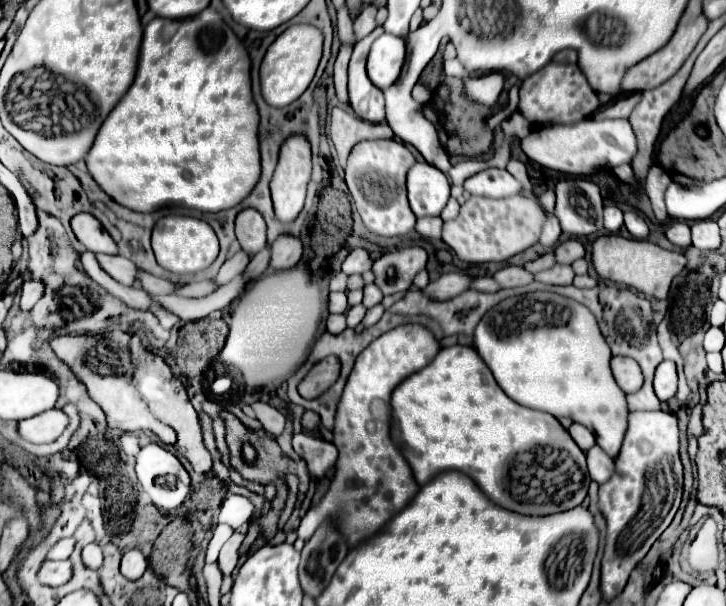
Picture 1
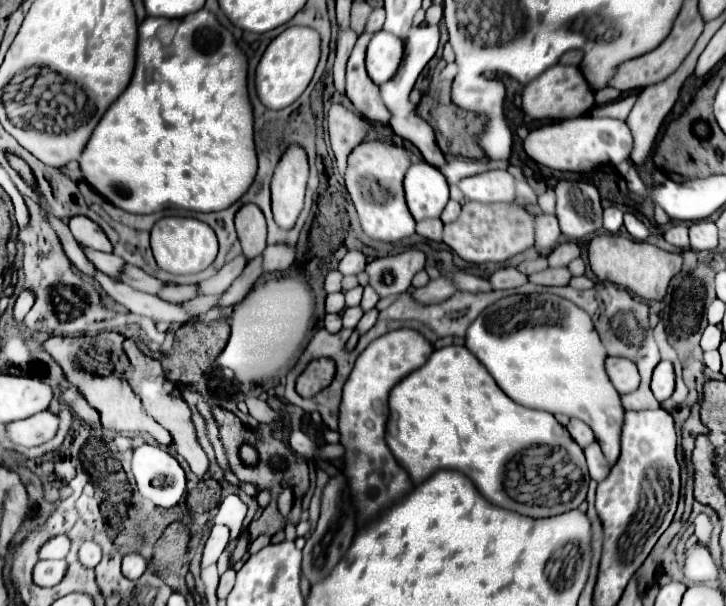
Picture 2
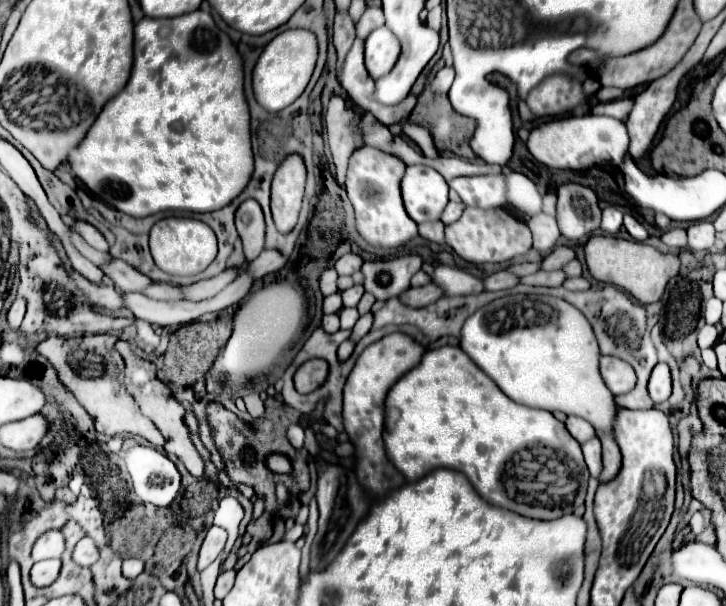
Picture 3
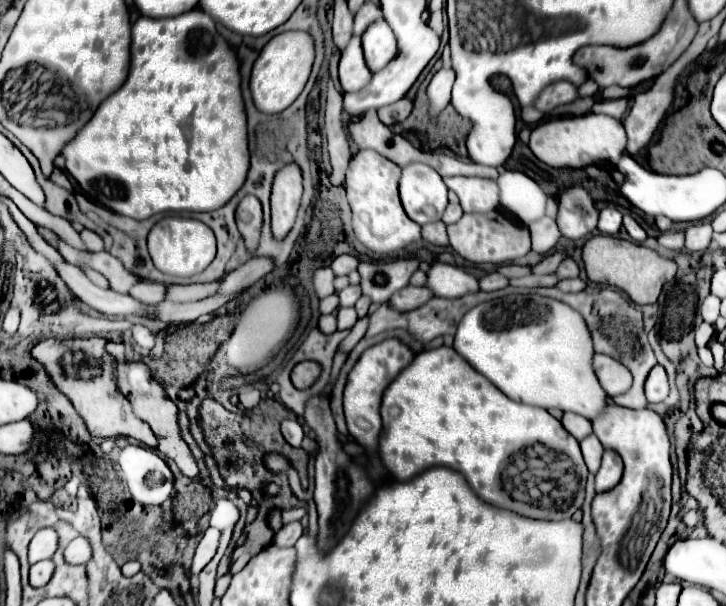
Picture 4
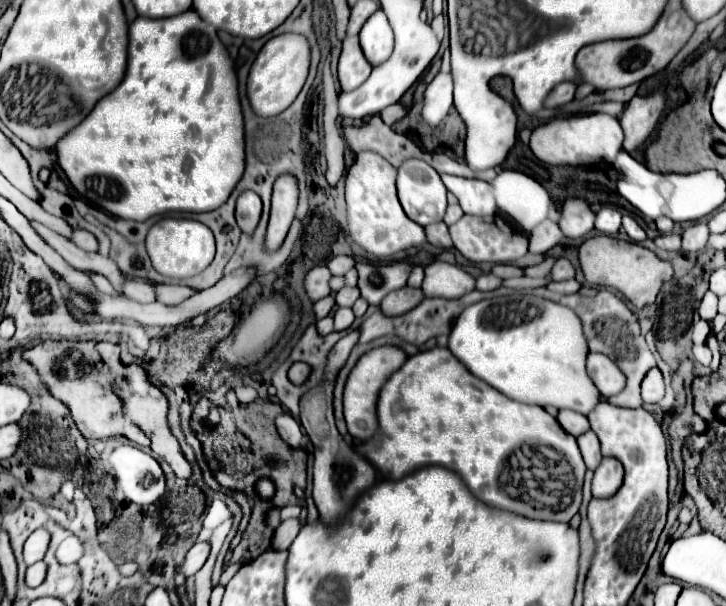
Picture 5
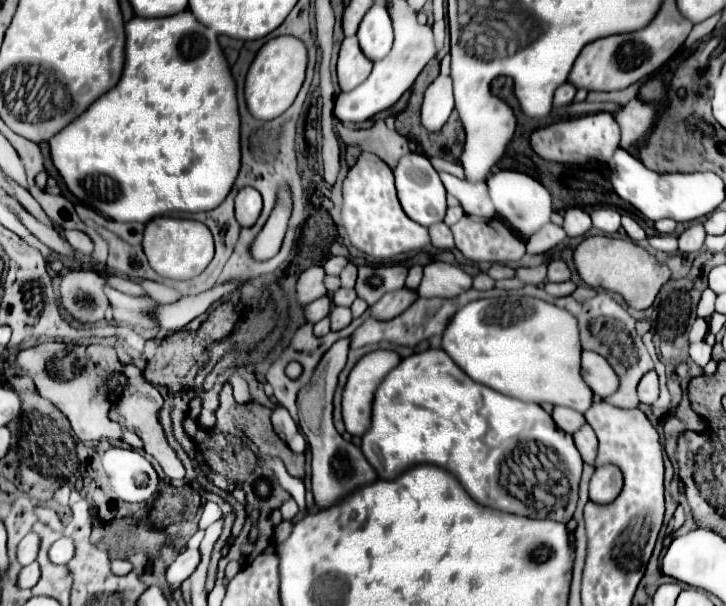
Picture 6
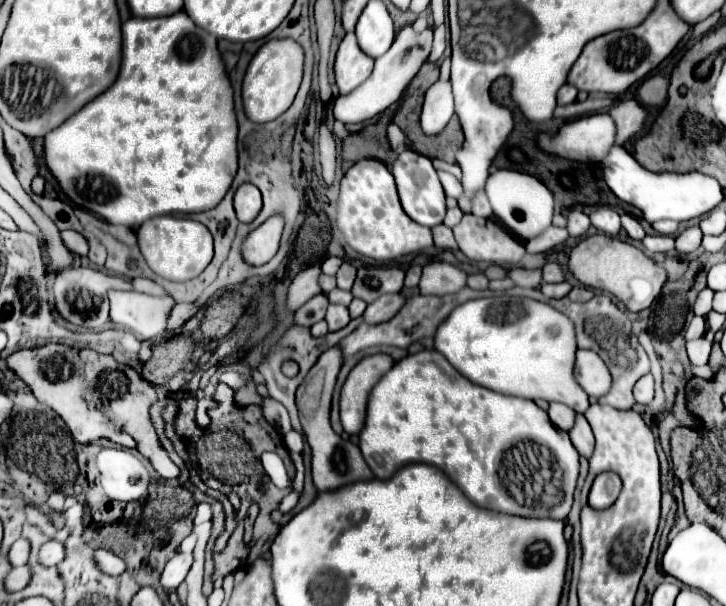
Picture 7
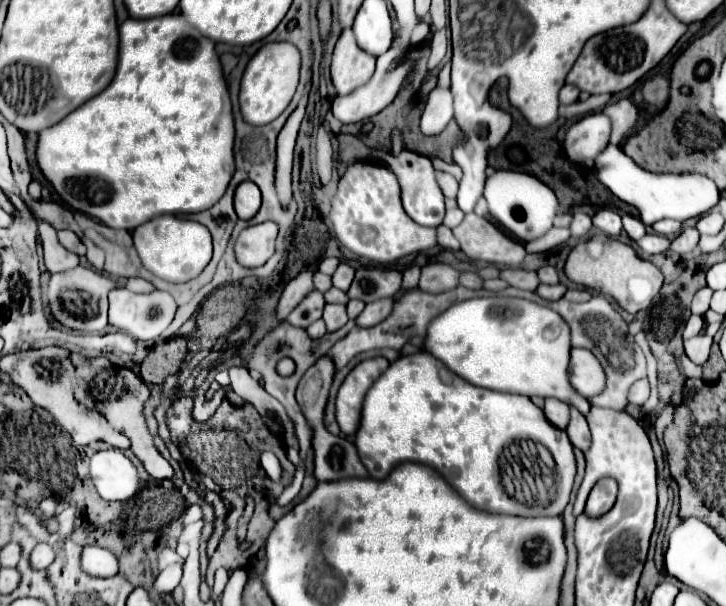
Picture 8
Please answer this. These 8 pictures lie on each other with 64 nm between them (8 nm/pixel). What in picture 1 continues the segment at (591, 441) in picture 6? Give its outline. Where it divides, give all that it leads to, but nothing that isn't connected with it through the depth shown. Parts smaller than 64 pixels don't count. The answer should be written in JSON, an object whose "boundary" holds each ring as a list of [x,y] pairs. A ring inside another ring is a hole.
{"boundary":[[[600,446],[590,448],[590,452],[586,456],[588,456],[590,478],[596,480],[598,484],[608,482],[612,478],[612,474],[614,474],[614,460]]]}

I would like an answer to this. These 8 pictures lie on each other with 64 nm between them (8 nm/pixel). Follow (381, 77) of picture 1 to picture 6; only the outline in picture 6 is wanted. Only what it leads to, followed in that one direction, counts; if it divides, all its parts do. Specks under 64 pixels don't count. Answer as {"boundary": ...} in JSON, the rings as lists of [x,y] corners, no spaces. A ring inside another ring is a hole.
{"boundary":[[[374,4],[358,28],[360,48],[368,60],[384,58],[392,48],[392,22],[386,6]]]}

